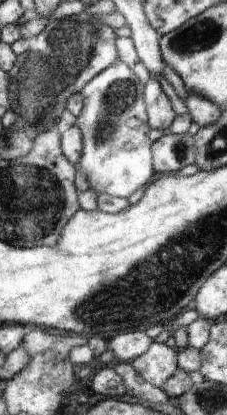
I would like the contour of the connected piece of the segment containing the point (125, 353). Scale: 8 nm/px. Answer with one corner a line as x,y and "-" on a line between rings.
141,329
117,334
116,338
108,340
107,346
115,356
115,362
131,363
138,356
142,356
152,342
153,340
146,335
144,329

